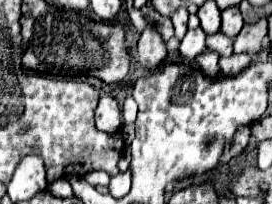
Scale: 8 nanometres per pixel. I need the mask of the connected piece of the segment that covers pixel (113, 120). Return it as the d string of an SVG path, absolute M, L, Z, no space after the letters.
M101 91L99 95L99 103L95 109L95 121L101 131L119 131L121 127L119 103L107 91Z

